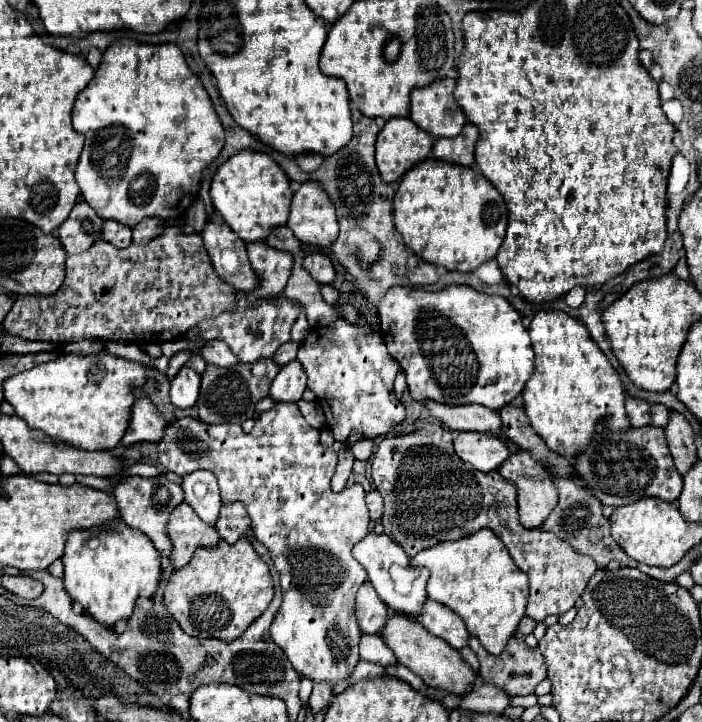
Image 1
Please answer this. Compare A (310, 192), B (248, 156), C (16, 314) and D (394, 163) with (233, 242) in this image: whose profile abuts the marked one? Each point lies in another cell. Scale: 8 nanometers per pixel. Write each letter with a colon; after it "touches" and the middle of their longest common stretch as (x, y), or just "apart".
A: apart
B: touches (235, 231)
C: touches (213, 267)
D: apart

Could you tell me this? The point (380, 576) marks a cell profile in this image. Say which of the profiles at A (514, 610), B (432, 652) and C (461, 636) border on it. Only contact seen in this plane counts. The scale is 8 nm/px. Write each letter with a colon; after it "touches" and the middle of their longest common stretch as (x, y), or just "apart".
A: touches (426, 571)
B: touches (402, 613)
C: touches (421, 606)

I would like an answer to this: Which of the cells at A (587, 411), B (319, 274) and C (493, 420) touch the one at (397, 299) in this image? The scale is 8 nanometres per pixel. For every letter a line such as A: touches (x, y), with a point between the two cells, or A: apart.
A: touches (533, 359)
B: apart
C: touches (459, 404)

